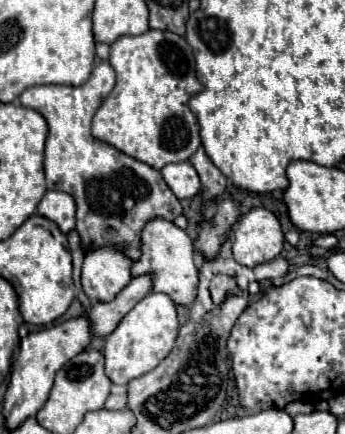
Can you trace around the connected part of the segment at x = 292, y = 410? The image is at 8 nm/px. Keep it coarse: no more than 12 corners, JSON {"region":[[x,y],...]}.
{"region":[[289,403],[283,407],[291,417],[313,413],[311,403]]}

